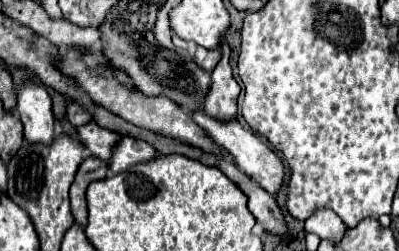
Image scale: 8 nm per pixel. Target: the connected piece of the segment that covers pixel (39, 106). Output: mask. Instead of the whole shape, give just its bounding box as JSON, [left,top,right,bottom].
[16,81,54,143]

